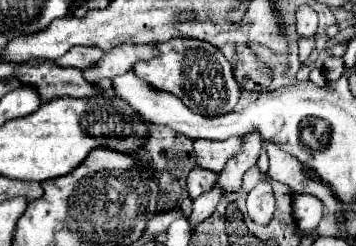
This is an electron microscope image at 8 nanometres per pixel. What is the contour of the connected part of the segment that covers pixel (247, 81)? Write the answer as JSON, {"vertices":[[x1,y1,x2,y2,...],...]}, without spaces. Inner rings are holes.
{"vertices":[[236,45,234,63,236,63,236,67,232,69,232,75,242,89,258,91,258,93,268,91,268,87,272,83,272,69,268,69,260,63,260,59,254,55,250,45,248,47]]}

